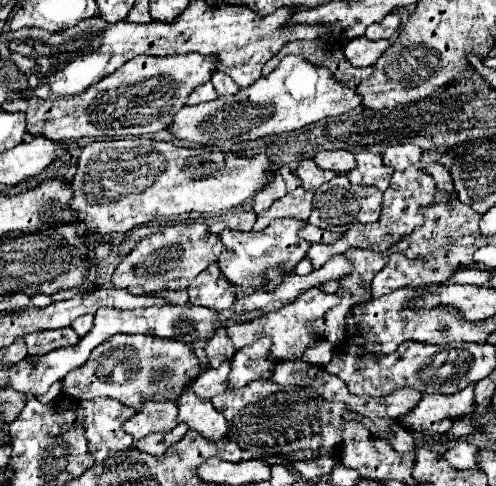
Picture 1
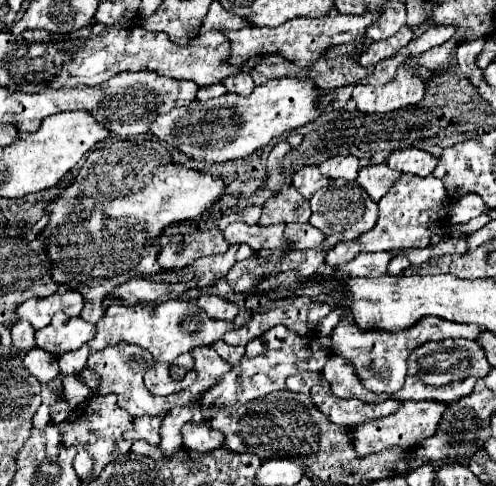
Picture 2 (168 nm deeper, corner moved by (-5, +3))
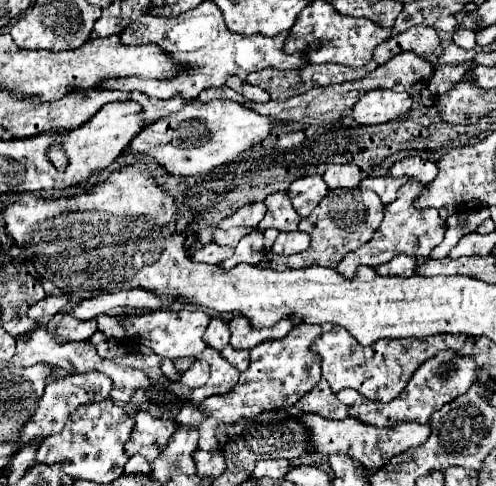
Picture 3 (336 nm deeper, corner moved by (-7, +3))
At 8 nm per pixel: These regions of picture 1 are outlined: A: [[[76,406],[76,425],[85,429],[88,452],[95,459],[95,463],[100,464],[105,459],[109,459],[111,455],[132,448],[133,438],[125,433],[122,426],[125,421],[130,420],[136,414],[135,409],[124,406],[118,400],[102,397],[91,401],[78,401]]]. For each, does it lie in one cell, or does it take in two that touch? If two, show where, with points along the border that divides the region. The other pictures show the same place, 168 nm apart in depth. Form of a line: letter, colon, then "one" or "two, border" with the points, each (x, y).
A: one

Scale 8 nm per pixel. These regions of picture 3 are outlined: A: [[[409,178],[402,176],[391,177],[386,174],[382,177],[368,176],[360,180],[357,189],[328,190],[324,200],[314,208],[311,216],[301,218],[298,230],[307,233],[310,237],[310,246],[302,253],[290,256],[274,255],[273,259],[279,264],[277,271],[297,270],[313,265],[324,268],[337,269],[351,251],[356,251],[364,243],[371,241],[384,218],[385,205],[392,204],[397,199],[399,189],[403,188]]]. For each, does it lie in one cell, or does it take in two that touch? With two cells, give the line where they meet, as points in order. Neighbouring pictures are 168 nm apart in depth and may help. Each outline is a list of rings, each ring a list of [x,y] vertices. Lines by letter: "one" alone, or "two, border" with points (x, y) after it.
A: two, border (359, 188), (372, 190), (384, 206)

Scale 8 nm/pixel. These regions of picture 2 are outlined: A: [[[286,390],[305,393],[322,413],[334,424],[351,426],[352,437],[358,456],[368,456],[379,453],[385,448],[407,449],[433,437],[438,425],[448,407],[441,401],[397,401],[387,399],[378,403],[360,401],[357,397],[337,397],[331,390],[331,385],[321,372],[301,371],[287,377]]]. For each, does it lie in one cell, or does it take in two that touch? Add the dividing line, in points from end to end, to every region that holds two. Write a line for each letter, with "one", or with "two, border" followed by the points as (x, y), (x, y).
A: two, border (402, 402), (390, 414), (365, 420), (351, 426)

